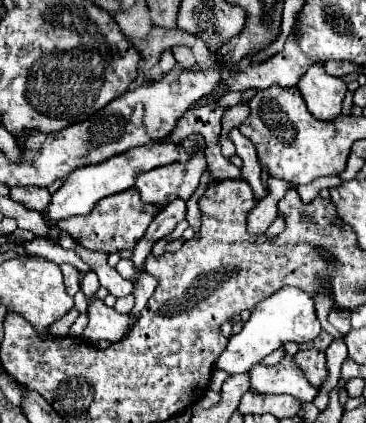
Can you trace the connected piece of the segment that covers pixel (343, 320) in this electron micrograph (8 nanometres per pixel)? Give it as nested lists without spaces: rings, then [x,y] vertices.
[[[332,309],[328,315],[328,321],[344,335],[350,331],[350,313],[346,313],[344,309]]]

